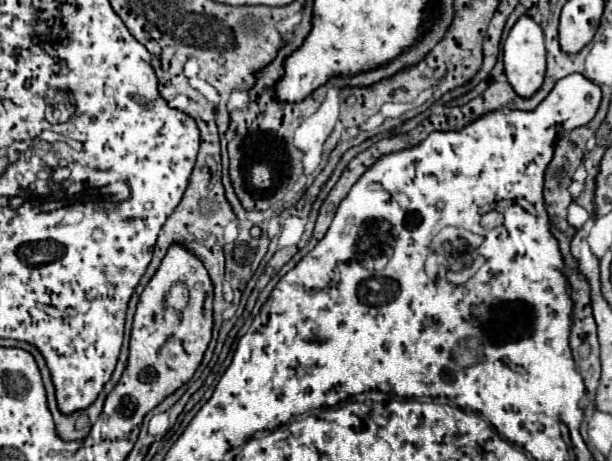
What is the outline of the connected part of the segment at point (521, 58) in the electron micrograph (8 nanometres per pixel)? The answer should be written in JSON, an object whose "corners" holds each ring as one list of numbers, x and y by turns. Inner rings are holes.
{"corners":[[520,16,518,22,512,26,506,42,504,42,504,72,508,76,508,82,512,84,512,88,518,92,518,96,522,98,530,98,544,80,546,74,546,50,544,50,544,32,540,28,540,24,534,22,534,18,530,16]]}

